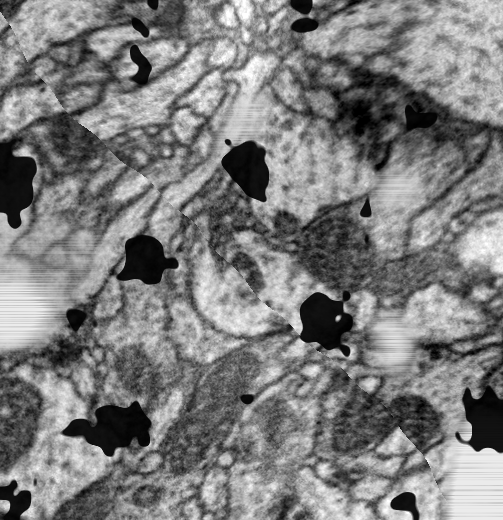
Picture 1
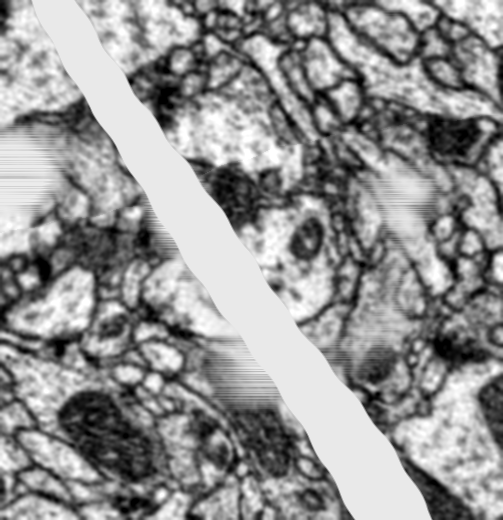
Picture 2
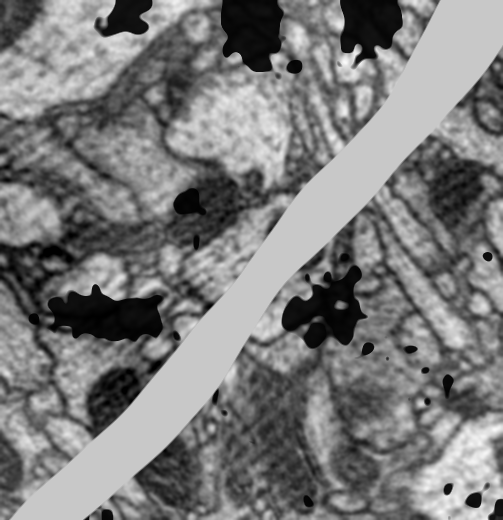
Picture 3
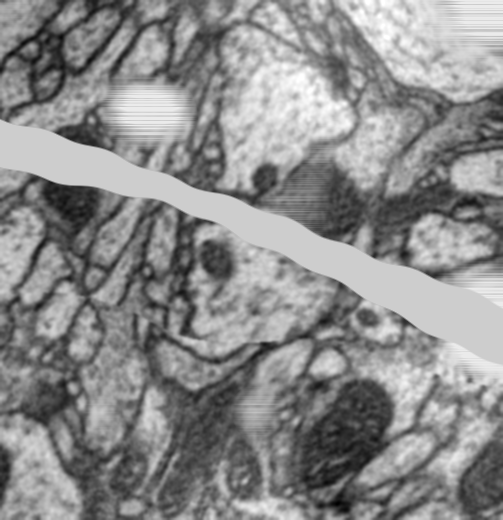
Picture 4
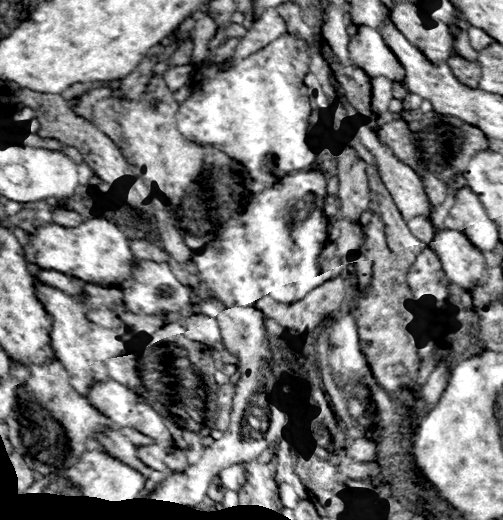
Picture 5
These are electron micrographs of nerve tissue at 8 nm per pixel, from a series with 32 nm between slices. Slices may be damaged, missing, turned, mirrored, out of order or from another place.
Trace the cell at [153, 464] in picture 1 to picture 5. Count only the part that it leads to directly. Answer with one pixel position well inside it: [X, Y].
[363, 450]

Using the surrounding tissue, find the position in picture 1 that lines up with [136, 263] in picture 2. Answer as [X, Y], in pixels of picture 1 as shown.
[365, 292]

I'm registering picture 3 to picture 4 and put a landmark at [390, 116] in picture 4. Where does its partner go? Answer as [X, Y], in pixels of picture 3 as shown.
[117, 137]

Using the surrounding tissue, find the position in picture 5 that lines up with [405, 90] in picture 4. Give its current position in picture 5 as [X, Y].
[114, 81]

